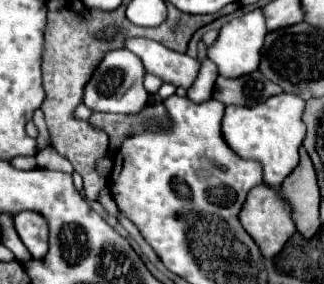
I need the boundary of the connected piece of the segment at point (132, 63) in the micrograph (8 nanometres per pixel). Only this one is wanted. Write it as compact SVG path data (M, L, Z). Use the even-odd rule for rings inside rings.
M127 49L109 51L105 55L105 59L101 61L101 65L97 67L97 71L93 73L93 79L87 83L85 95L83 95L83 103L91 111L137 115L149 101L149 93L143 87L145 75L147 75L147 71L145 71L141 59L135 53L131 53Z

